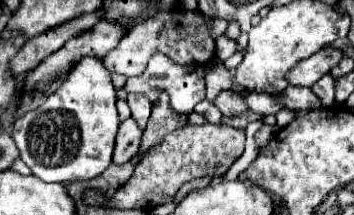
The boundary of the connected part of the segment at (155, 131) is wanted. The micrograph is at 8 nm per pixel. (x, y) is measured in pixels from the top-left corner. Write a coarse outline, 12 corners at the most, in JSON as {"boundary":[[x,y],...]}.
{"boundary":[[168,93],[152,105],[140,153],[184,127],[188,115],[172,111]]}

